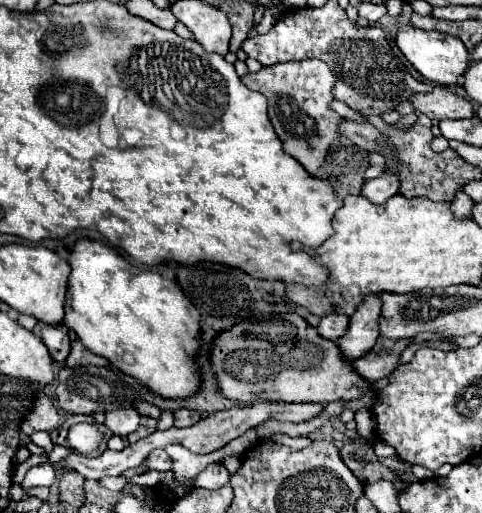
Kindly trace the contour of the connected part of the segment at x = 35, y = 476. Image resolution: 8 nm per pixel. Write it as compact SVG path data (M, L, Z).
M47 461L43 465L37 465L37 467L31 467L27 471L27 477L22 482L22 490L25 491L23 497L27 497L27 489L33 487L33 485L45 485L45 487L51 487L55 481L55 469L53 469L53 463Z

